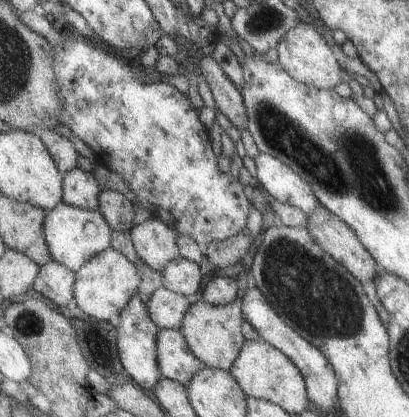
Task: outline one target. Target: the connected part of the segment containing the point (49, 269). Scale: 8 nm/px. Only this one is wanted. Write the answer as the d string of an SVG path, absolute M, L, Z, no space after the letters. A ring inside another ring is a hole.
M51 260L40 267L32 288L56 305L66 306L73 298L74 285L75 273Z

